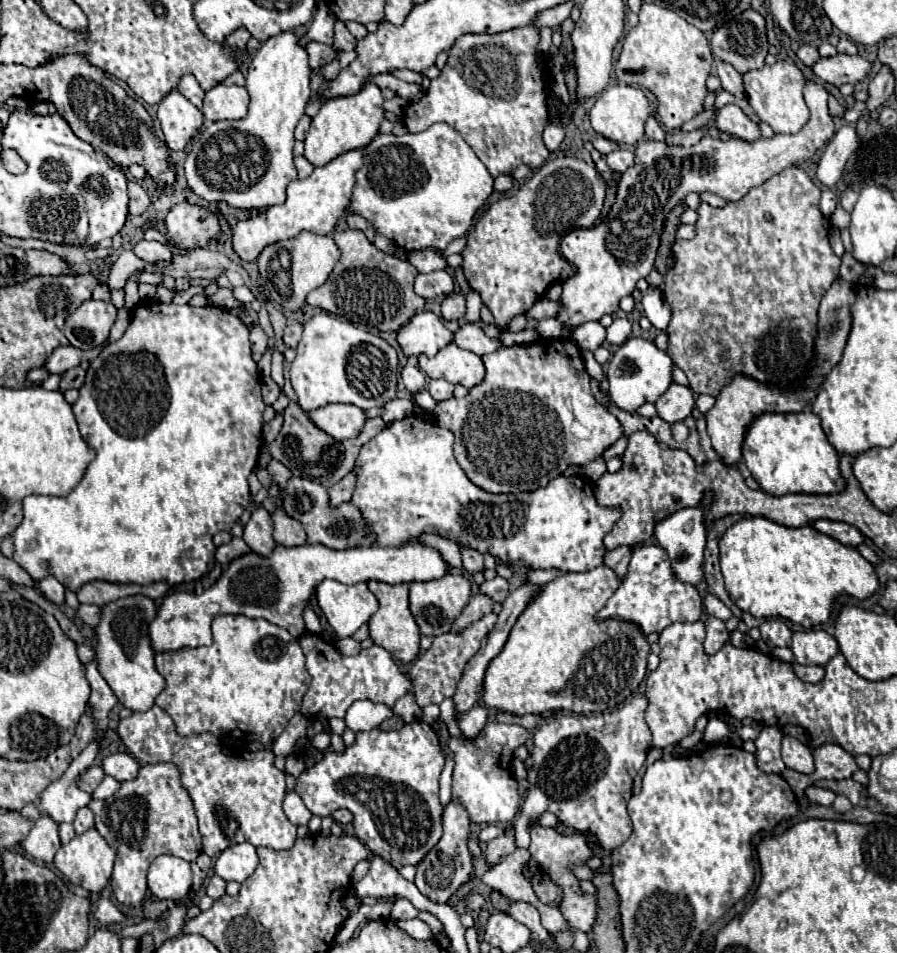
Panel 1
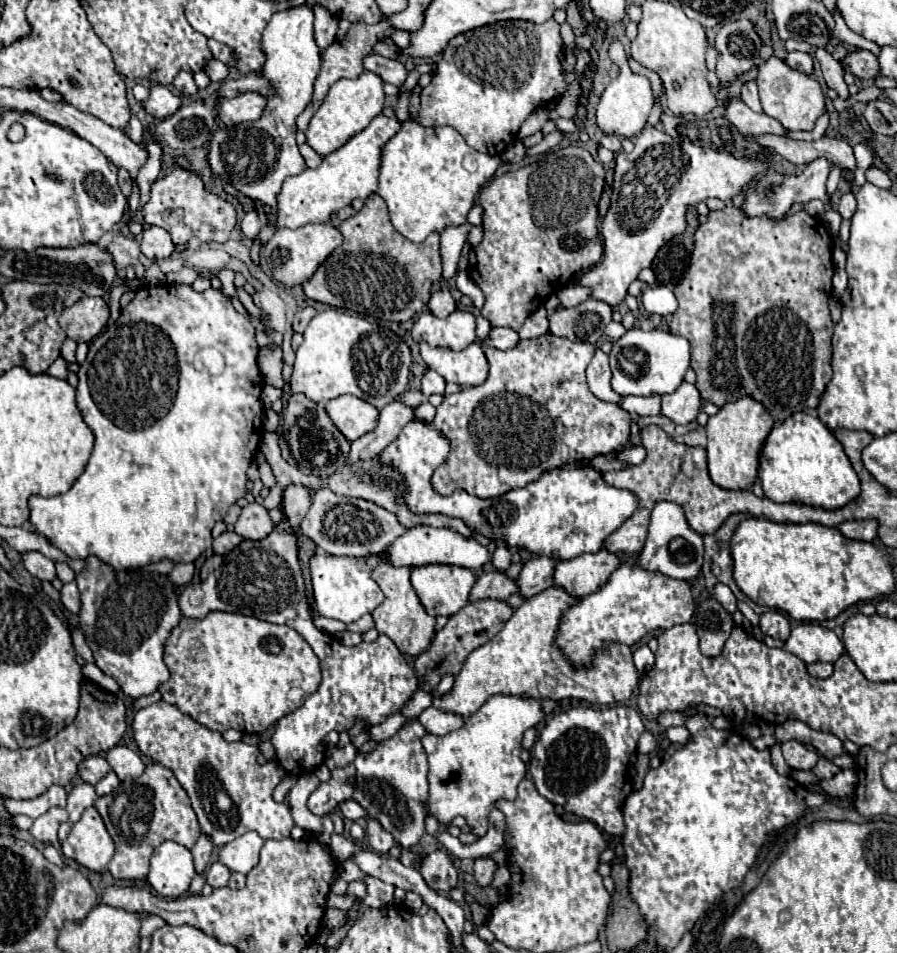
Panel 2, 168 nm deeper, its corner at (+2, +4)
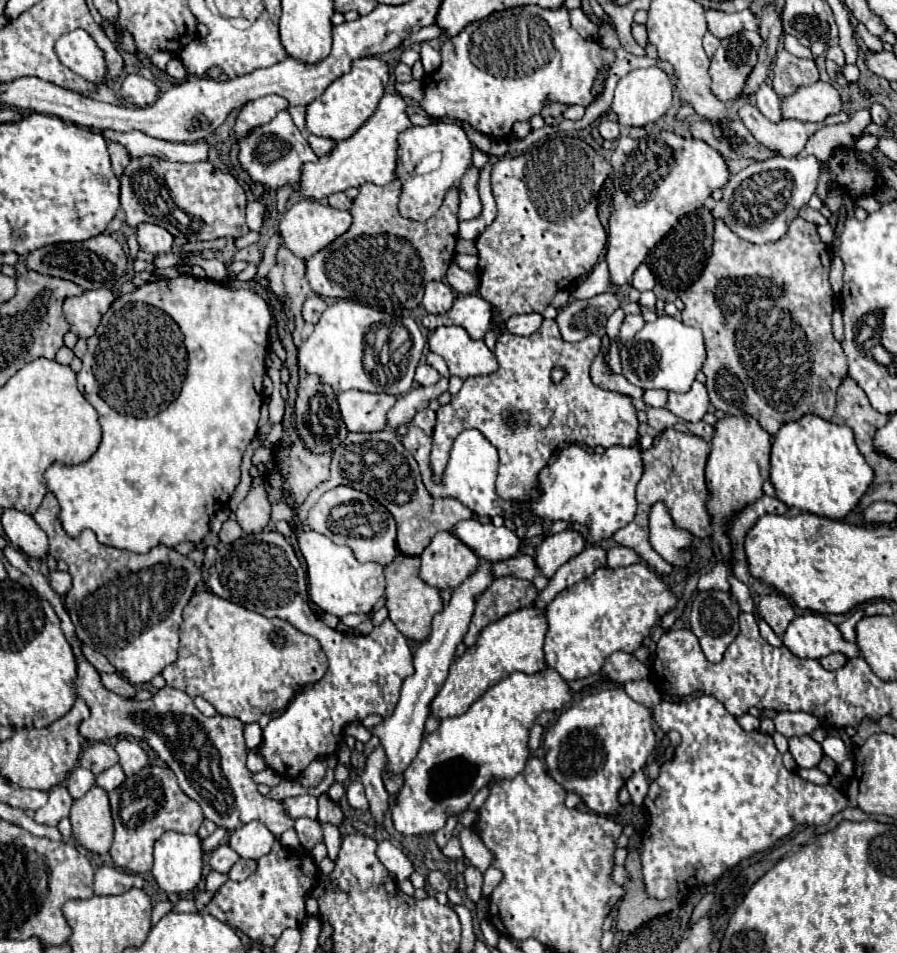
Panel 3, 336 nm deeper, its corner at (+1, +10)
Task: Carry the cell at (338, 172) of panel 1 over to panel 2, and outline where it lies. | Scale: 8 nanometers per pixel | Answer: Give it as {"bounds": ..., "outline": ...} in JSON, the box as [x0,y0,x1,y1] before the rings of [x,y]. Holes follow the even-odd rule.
{"bounds":[241,115,401,239],"outline":[[[377,115],[367,129],[353,135],[341,149],[333,151],[331,155],[323,157],[323,163],[317,169],[305,169],[299,175],[287,177],[283,183],[283,189],[277,197],[277,213],[269,211],[269,217],[265,213],[265,223],[261,217],[251,211],[245,213],[241,221],[241,231],[247,239],[257,239],[263,225],[269,225],[273,217],[277,217],[277,229],[297,229],[307,223],[329,223],[331,215],[343,209],[345,205],[351,205],[353,199],[367,199],[377,189],[377,173],[379,173],[379,159],[381,159],[381,147],[399,131],[401,123],[397,119],[389,119],[385,115]]]}

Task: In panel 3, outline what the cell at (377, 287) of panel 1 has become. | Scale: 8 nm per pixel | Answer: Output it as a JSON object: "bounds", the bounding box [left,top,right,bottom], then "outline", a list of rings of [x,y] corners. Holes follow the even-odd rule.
{"bounds":[306,179,460,315],"outline":[[[394,179],[384,187],[372,183],[364,183],[360,187],[360,193],[350,207],[350,213],[354,217],[350,229],[306,261],[308,267],[306,277],[310,281],[310,287],[320,297],[352,299],[362,305],[370,305],[374,309],[394,315],[398,311],[418,307],[424,295],[424,285],[428,281],[440,281],[446,275],[446,269],[450,267],[456,255],[454,247],[458,239],[458,203],[460,203],[458,189],[448,189],[442,207],[428,221],[410,221],[398,213],[400,191],[402,185],[398,179]]]}

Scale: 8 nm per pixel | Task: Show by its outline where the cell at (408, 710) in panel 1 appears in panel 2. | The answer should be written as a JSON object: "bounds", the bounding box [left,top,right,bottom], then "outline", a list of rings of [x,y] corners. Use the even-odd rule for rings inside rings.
{"bounds":[369,711,405,741],"outline":[[[401,711],[389,715],[389,719],[385,719],[385,723],[379,723],[379,725],[373,725],[369,727],[369,735],[375,739],[375,741],[385,741],[389,737],[393,737],[405,723],[405,715],[401,715]]]}

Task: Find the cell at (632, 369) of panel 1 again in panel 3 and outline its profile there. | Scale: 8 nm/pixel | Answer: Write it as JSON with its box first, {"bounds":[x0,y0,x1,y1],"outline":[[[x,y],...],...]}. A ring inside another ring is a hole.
{"bounds":[620,315,706,393],"outline":[[[662,315],[654,323],[646,323],[632,341],[620,349],[624,377],[642,389],[664,389],[674,393],[686,393],[700,371],[706,349],[702,331],[684,325],[682,321]]]}

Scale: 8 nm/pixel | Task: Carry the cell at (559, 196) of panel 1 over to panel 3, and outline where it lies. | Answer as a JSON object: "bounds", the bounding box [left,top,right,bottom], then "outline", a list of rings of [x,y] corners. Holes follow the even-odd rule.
{"bounds":[476,137,612,321],"outline":[[[554,137],[554,139],[546,139],[542,145],[532,147],[530,151],[518,155],[518,157],[502,157],[494,163],[492,167],[492,191],[494,191],[494,199],[496,199],[496,219],[492,221],[492,225],[488,225],[484,229],[484,233],[476,239],[476,247],[478,247],[478,275],[480,275],[480,295],[492,303],[498,311],[500,311],[500,319],[508,321],[512,315],[520,315],[520,313],[542,313],[550,301],[554,299],[554,295],[562,289],[568,289],[570,285],[574,285],[580,277],[588,275],[590,269],[596,265],[596,261],[600,259],[604,247],[606,247],[606,231],[598,219],[596,213],[596,197],[598,191],[602,187],[602,183],[606,181],[606,177],[612,173],[612,165],[598,155],[586,141],[576,139],[576,137]]]}

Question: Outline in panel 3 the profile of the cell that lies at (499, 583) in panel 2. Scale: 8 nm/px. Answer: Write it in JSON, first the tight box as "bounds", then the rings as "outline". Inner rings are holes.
{"bounds":[492,555,540,579],"outline":[[[516,555],[508,561],[494,563],[492,573],[494,573],[494,577],[512,575],[512,577],[520,577],[520,579],[534,579],[540,573],[540,569],[532,555]]]}

